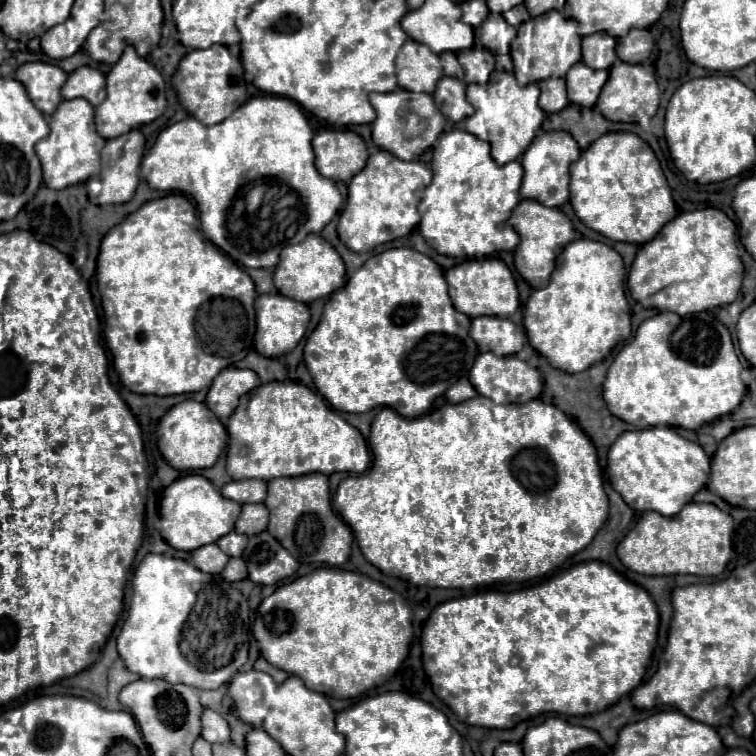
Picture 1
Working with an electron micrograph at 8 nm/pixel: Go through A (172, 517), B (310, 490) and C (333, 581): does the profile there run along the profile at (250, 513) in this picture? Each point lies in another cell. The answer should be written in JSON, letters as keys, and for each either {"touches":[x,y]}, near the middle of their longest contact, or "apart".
{"A":{"touches":[237,518]},"B":{"touches":[269,514]},"C":"apart"}

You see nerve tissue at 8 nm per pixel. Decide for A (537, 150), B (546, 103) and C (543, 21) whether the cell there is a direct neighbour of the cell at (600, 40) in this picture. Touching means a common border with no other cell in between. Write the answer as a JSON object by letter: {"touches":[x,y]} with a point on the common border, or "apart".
{"A":"apart","B":"apart","C":{"touches":[581,48]}}

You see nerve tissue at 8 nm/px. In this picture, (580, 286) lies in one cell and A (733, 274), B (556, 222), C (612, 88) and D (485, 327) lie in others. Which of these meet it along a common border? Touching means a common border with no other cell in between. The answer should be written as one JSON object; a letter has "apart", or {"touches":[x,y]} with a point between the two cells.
{"A":{"touches":[625,286]},"B":{"touches":[555,263]},"C":"apart","D":{"touches":[525,332]}}

